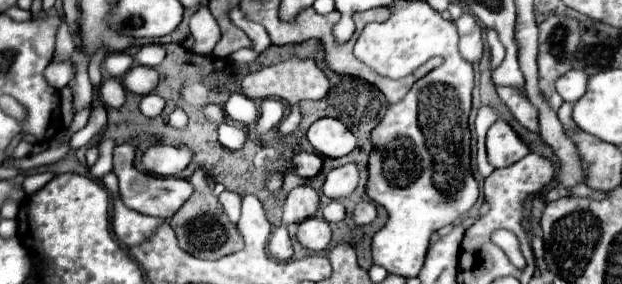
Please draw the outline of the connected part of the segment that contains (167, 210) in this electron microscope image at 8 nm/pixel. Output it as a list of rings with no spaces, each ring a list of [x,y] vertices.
[[[129,140],[129,142],[121,144],[121,146],[115,146],[115,150],[113,150],[113,172],[119,178],[121,198],[123,198],[125,206],[129,206],[129,208],[133,208],[133,210],[137,210],[141,214],[169,220],[187,202],[187,198],[193,192],[193,186],[187,180],[181,180],[181,178],[159,178],[159,176],[135,170],[133,160],[137,146],[137,140]]]

